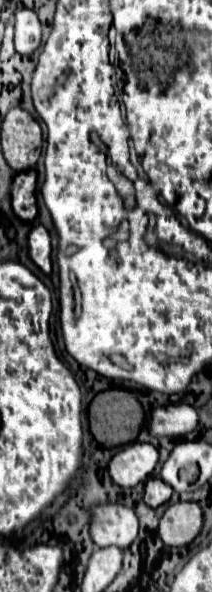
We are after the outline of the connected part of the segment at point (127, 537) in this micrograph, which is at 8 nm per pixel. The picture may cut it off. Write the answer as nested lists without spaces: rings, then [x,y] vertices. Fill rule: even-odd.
[[[103,504],[93,508],[91,538],[99,548],[129,548],[139,534],[139,522],[131,508],[121,504]]]

